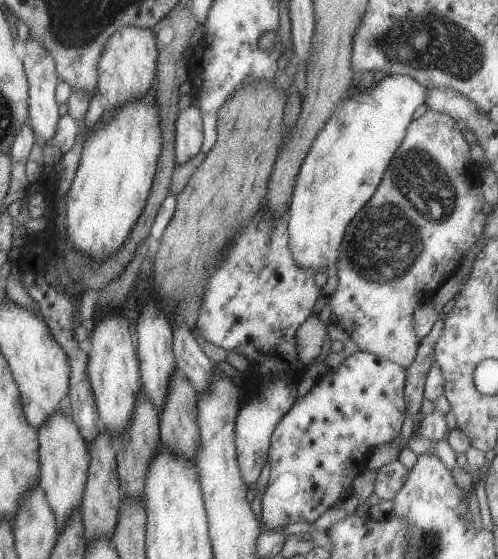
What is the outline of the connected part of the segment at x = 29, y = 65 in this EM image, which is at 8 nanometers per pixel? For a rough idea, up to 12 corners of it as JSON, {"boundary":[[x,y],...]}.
{"boundary":[[30,36],[21,62],[28,124],[46,144],[62,117],[55,64]]}

